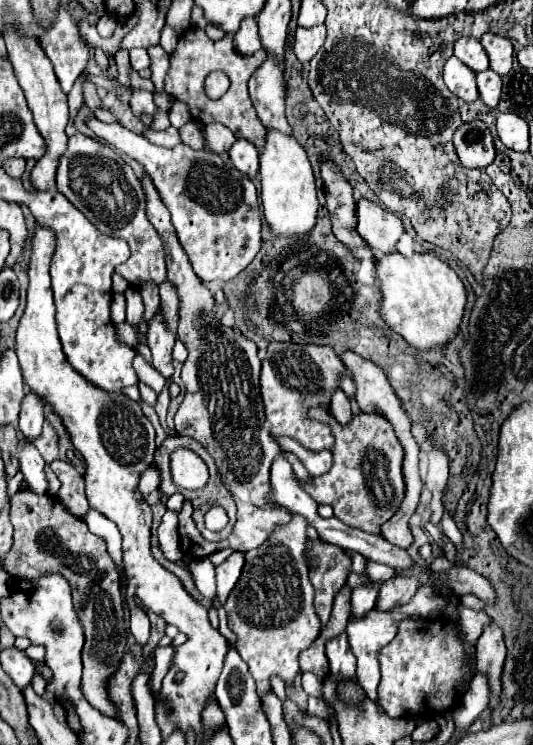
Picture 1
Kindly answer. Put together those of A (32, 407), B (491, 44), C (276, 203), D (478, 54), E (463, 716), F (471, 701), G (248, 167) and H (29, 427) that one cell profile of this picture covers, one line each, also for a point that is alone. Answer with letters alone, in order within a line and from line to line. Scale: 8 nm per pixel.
A H
B
C
D
E F
G

